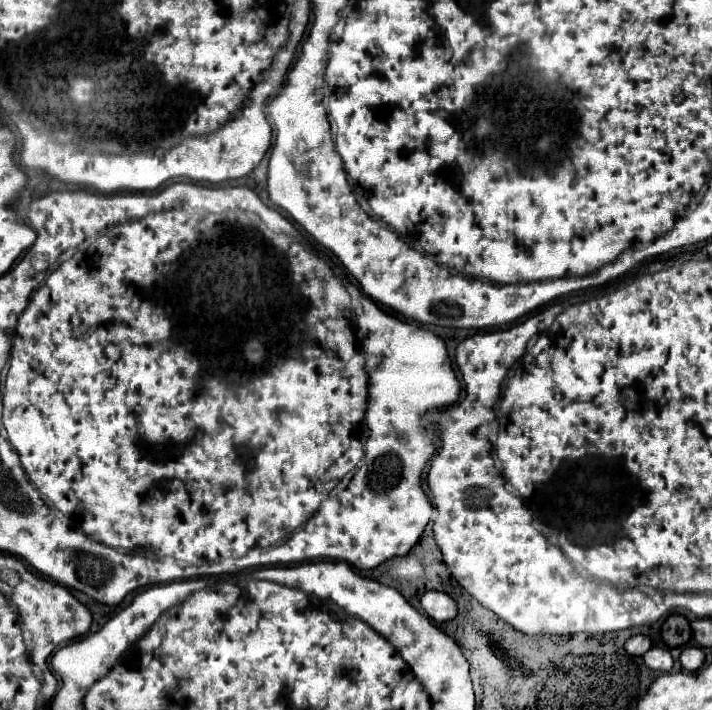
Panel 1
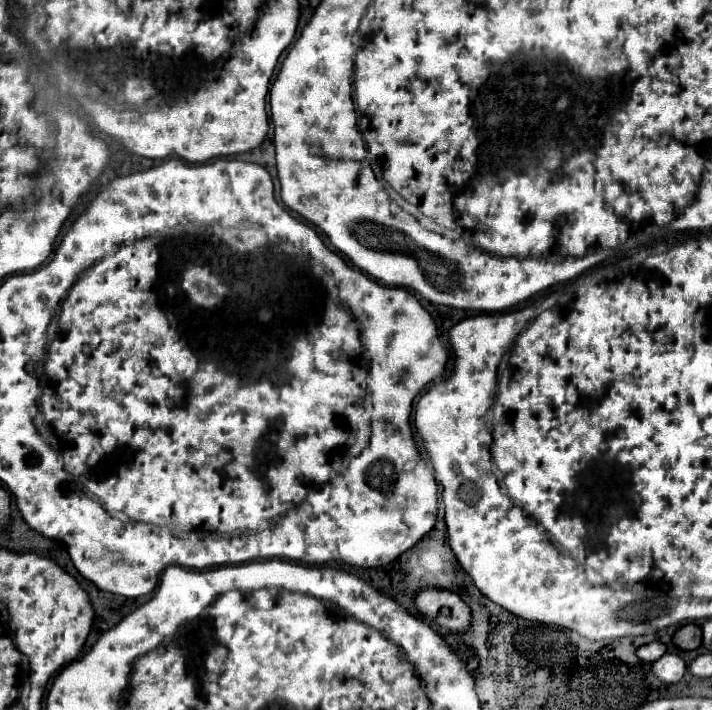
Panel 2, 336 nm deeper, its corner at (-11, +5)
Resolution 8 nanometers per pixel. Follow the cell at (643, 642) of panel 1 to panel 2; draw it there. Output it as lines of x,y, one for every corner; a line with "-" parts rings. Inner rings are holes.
660,641
642,645
642,647
638,649
638,657
640,657
642,661
656,661
656,659
660,659
660,655
664,655
664,653
666,653
666,645
660,643

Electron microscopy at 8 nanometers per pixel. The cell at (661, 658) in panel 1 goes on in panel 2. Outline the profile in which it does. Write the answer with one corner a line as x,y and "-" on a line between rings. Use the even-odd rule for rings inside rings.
664,653
658,661
654,661
652,671
664,683
678,683
686,671
686,663
676,653

